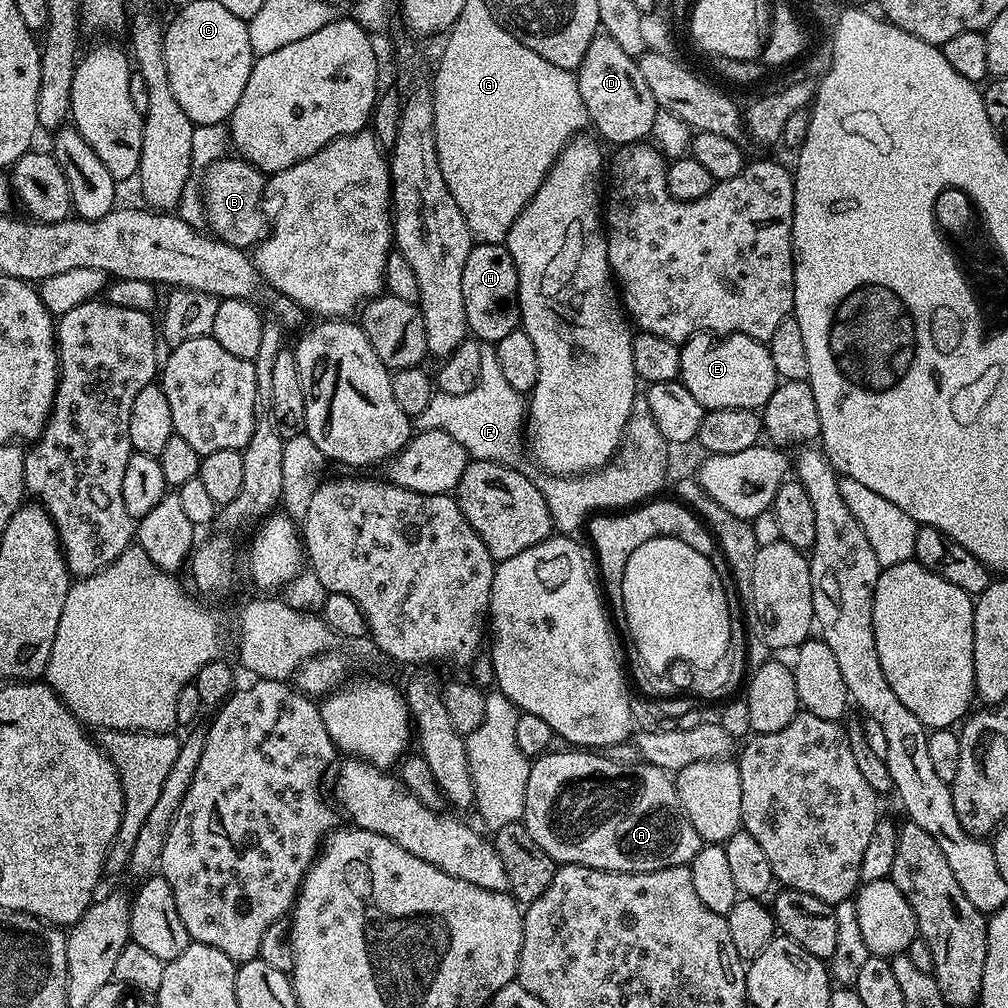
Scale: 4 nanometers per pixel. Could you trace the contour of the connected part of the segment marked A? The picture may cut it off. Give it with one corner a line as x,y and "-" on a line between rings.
549,750
543,756
535,757
531,761
532,769
530,778
526,782
526,802
524,803
523,824
526,830
530,830
530,838
550,854
550,858
555,860
557,865
561,864
581,864
587,868
597,868
603,872
653,872
663,868
678,868
691,865
694,854
702,847
702,841
698,830
684,815
680,808
680,799
676,793
676,786
673,777
669,773
655,768
653,764
635,762
636,764
619,764
616,760
607,760
607,755
597,754
592,750
566,750
570,752
556,752

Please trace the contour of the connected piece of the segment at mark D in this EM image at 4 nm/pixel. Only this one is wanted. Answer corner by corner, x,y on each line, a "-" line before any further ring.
603,34
594,37
574,75
591,127
596,127
595,135
601,141
623,146
641,143
653,135
658,111
654,94
650,94
650,86
642,78
639,63
614,38

